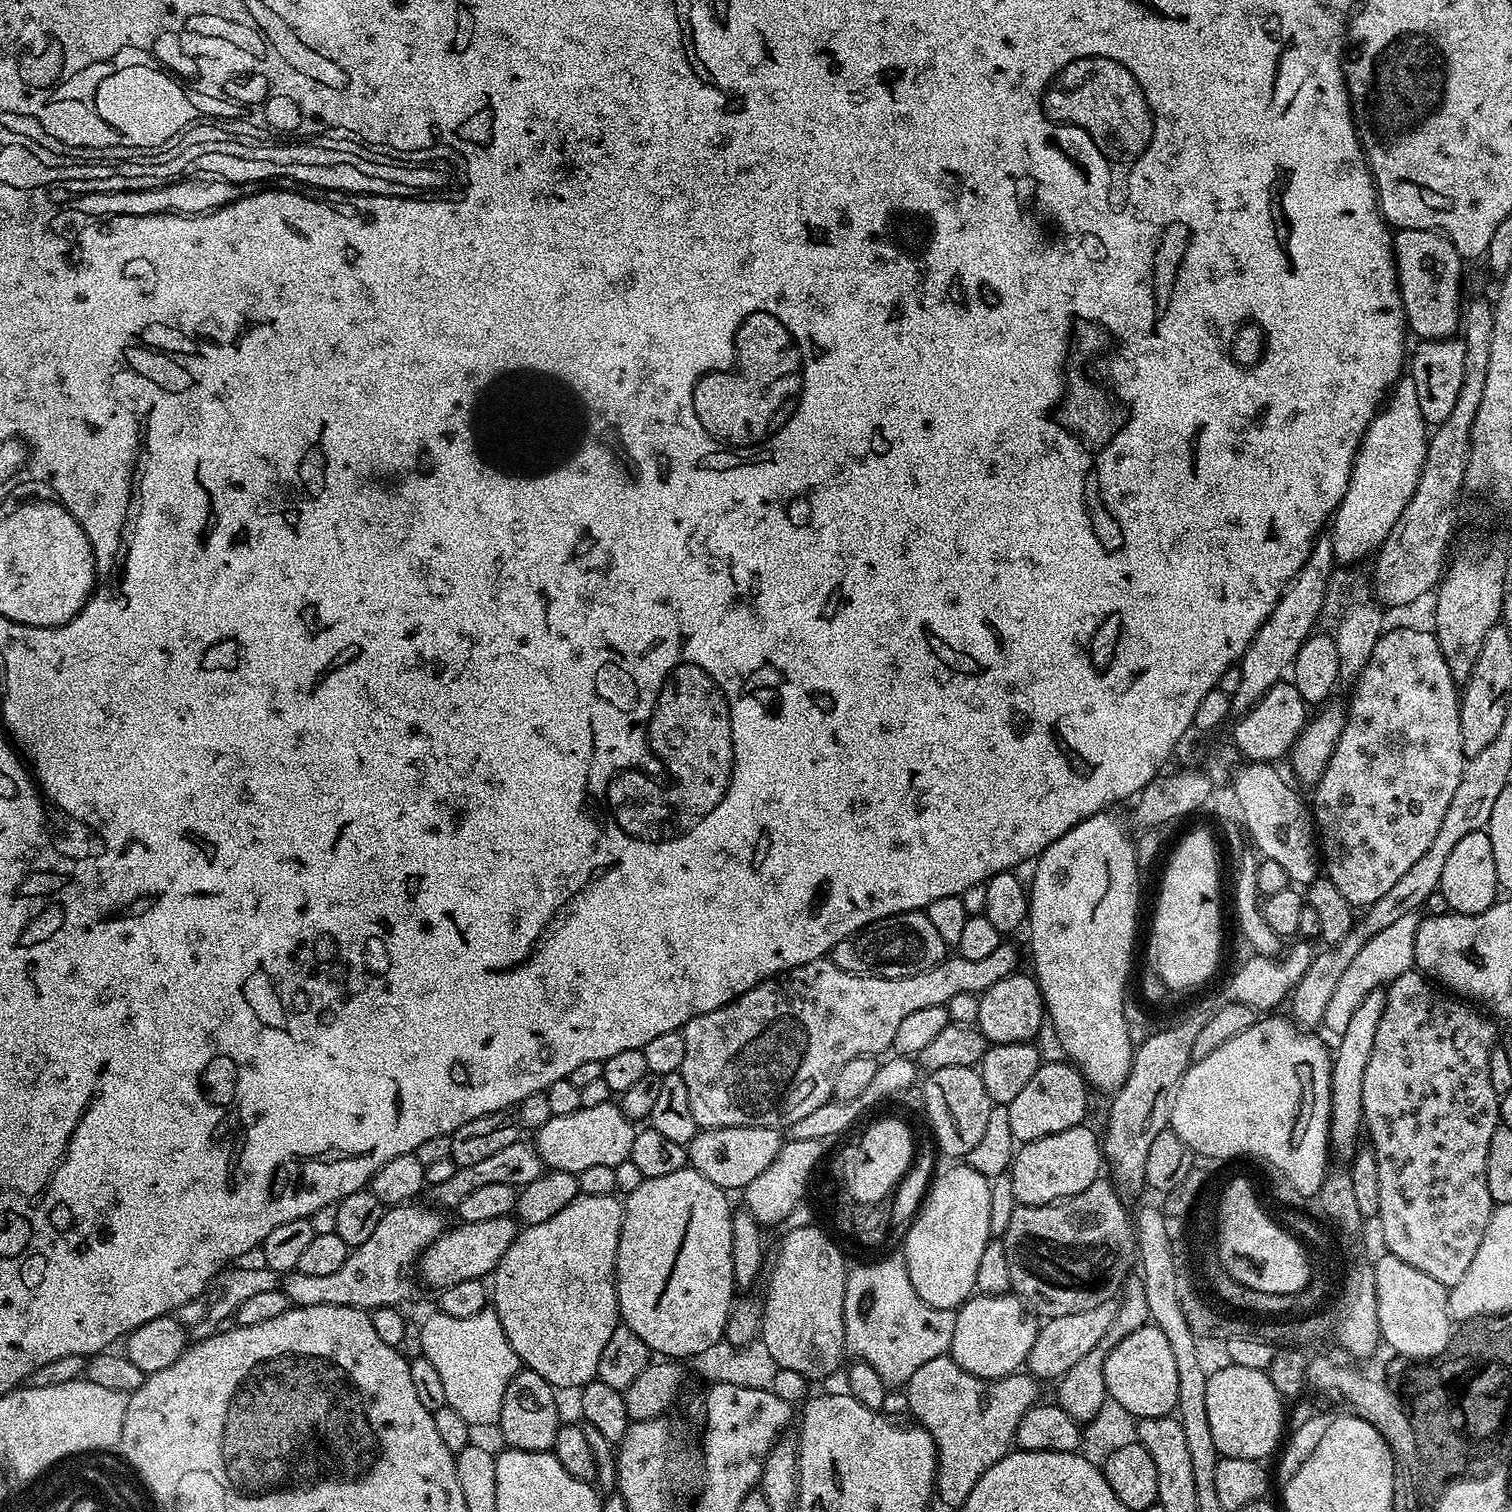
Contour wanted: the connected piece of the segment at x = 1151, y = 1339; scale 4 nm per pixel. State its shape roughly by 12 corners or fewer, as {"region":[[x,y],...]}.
{"region":[[1151,1322],[1108,1348],[1108,1396],[1135,1418],[1177,1411],[1178,1366]]}

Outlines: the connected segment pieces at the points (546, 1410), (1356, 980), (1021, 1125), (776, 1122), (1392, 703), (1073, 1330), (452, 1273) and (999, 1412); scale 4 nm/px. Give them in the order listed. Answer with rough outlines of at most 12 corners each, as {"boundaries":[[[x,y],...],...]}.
{"boundaries":[[[516,1373],[502,1394],[509,1448],[550,1452],[562,1427],[557,1389]],[[1417,911],[1368,939],[1323,1015],[1345,1033],[1364,998],[1413,969]],[[1041,1063],[1006,1105],[1017,1142],[1085,1123],[1090,1085]],[[1020,952],[906,978],[830,958],[682,1029],[697,1129],[786,1130],[909,1014]],[[1389,627],[1310,807],[1367,906],[1430,848],[1462,782],[1435,631]],[[1117,1305],[1045,1319],[1027,1371],[1059,1381],[1104,1344]],[[511,1215],[449,1227],[420,1253],[433,1290],[495,1273]],[[951,1355],[907,1382],[959,1510],[1037,1403],[1028,1374],[983,1380]]]}

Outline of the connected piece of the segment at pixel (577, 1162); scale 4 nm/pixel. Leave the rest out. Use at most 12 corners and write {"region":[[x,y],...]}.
{"region":[[619,1103],[552,1116],[534,1132],[545,1169],[617,1168],[638,1128]]}

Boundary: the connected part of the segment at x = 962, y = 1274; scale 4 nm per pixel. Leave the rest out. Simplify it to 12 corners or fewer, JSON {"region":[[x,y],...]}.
{"region":[[989,1177],[933,1179],[902,1245],[918,1298],[976,1292],[991,1237]]}

